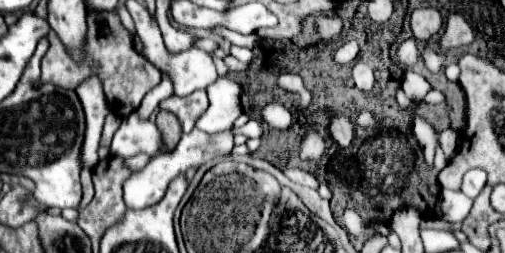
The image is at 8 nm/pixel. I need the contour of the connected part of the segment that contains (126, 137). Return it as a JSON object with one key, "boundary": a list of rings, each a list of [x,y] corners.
{"boundary":[[[134,112],[122,120],[120,128],[112,138],[110,152],[122,158],[130,158],[140,152],[158,156],[162,150],[162,144],[164,142],[156,124],[152,124],[152,120],[140,120],[138,114]]]}

